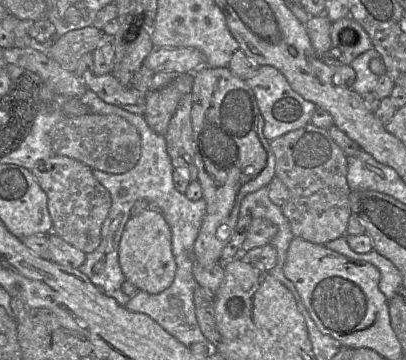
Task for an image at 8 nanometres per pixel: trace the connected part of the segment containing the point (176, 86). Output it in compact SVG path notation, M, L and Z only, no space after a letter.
M194 73L178 74L167 86L147 93L143 116L154 132L166 134L180 101L186 94L192 92L193 82Z

